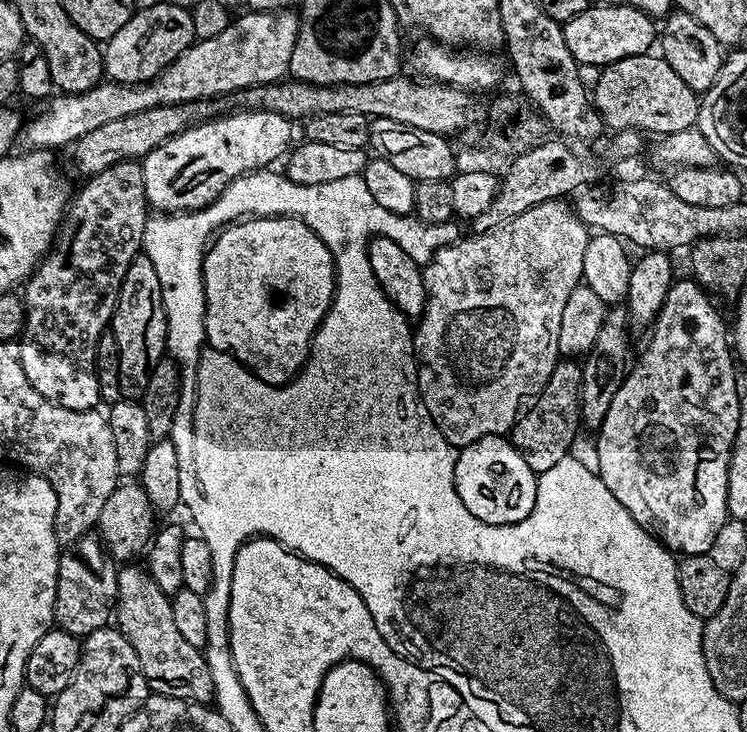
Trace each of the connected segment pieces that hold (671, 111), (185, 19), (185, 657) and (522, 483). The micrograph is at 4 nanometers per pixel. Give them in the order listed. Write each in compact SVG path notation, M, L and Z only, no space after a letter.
M645 54L622 58L613 64L603 65L601 72L604 73L596 80L596 92L594 88L594 107L609 129L621 132L629 128L641 134L649 134L648 132L667 134L686 130L695 125L700 113L701 97L694 90L690 90L690 86L686 86L686 82L682 82L678 74L674 74L674 70L665 62L663 55Z
M158 2L149 8L140 8L103 45L105 73L117 84L145 84L162 69L169 68L195 40L194 22L187 7Z
M128 562L117 571L118 594L114 624L133 646L141 663L140 672L148 684L149 693L170 698L182 698L192 704L211 705L214 700L214 678L210 678L208 661L201 649L190 646L174 623L170 596L159 588L147 567Z
M483 436L478 442L459 449L454 466L454 486L462 506L487 524L506 526L522 522L536 501L538 476L526 466L526 458L518 454L511 439L504 436Z

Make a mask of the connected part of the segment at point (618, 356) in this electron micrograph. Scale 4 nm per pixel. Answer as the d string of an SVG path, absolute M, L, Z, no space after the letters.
M609 307L604 313L602 330L598 330L596 344L588 352L582 364L584 381L580 387L580 423L585 429L600 429L606 418L606 410L610 410L610 402L614 402L614 394L618 394L618 386L622 386L624 377L629 371L628 332L630 333L630 325L627 307Z

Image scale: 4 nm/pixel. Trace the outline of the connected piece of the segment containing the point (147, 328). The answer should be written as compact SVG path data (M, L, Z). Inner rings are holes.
M141 254L134 258L134 262L130 262L130 270L126 270L126 278L120 287L116 312L112 315L110 325L118 342L118 382L123 399L140 400L143 397L150 370L154 370L154 366L158 366L158 362L165 359L167 329L162 282L158 282L154 262Z

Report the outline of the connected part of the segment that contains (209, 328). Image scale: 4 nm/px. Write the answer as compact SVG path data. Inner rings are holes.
M258 216L255 218L245 218L237 220L234 224L221 227L215 233L214 239L209 243L204 254L204 333L205 343L224 353L232 356L240 362L245 369L253 375L255 379L266 382L268 385L280 387L287 384L303 368L312 349L313 335L316 328L324 320L325 314L332 305L332 295L336 293L336 264L332 261L330 250L306 226L295 216Z

